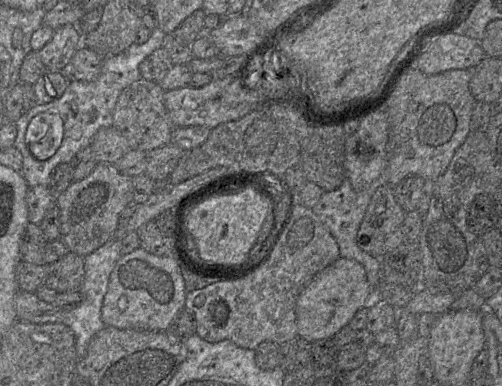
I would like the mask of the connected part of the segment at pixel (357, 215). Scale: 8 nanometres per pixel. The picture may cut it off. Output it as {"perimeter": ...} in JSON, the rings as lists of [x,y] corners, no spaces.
{"perimeter":[[[382,176],[374,180],[368,188],[361,192],[356,192],[349,179],[344,178],[339,188],[334,191],[324,192],[319,202],[312,208],[314,214],[326,226],[338,244],[340,258],[355,260],[360,263],[366,272],[368,283],[372,289],[379,286],[379,259],[361,250],[357,244],[357,234],[364,218],[365,212],[375,191],[386,185]]]}

